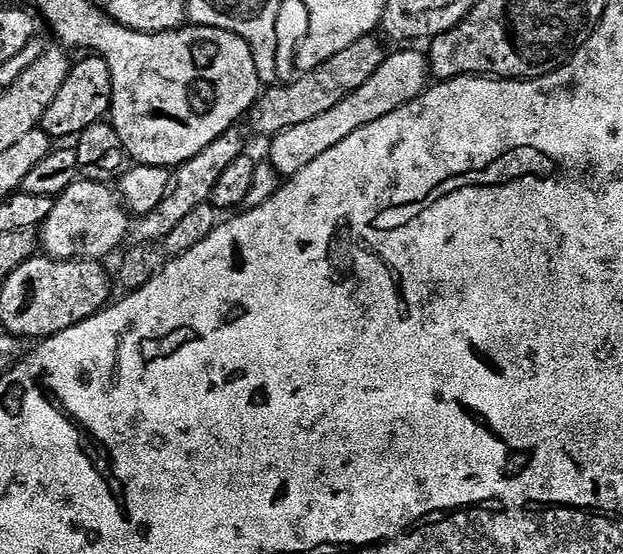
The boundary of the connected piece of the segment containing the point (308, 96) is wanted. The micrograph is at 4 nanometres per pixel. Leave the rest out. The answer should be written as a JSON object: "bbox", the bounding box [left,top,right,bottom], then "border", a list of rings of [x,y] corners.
{"bbox":[252,35,388,135],"border":[[[374,35],[362,37],[356,43],[352,43],[352,47],[344,47],[344,51],[336,51],[336,55],[332,55],[332,59],[328,59],[320,67],[295,76],[291,80],[294,81],[291,85],[278,85],[275,89],[267,88],[261,94],[252,113],[252,118],[254,117],[255,123],[258,124],[259,131],[277,135],[283,133],[288,127],[296,127],[296,123],[308,123],[308,119],[316,119],[316,115],[324,115],[324,111],[332,111],[336,103],[341,103],[343,99],[348,99],[348,95],[352,95],[352,91],[364,87],[364,83],[368,83],[368,79],[376,75],[376,71],[385,63],[388,56],[388,49],[385,49],[376,38],[377,36]]]}

